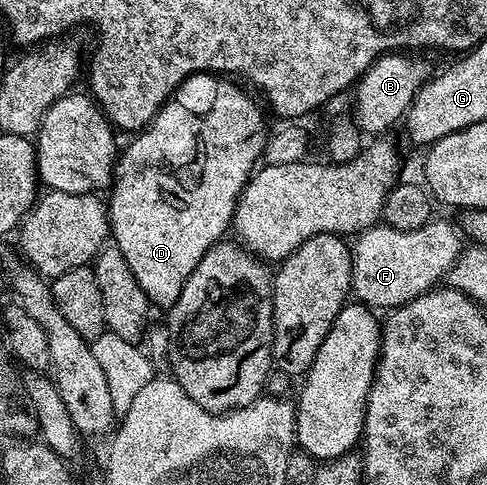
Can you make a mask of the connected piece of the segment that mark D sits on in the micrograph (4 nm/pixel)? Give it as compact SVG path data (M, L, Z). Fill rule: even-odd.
M195 73L191 77L186 77L180 83L178 89L175 90L171 100L159 108L159 113L151 120L150 125L138 135L132 136L135 138L128 143L127 150L124 153L122 150L118 154L107 207L107 216L111 222L110 240L113 242L114 248L121 251L129 271L133 271L133 279L137 279L137 283L147 295L148 302L154 308L156 305L157 308L163 309L162 311L170 311L177 303L177 299L181 295L193 267L197 267L197 263L201 263L201 259L214 245L218 245L220 241L224 240L226 233L223 232L226 229L228 232L228 229L232 226L239 196L242 195L243 188L251 180L261 158L264 156L268 139L268 134L263 133L263 113L265 114L265 109L258 100L255 102L246 91L248 92L242 84L236 83L223 75Z

